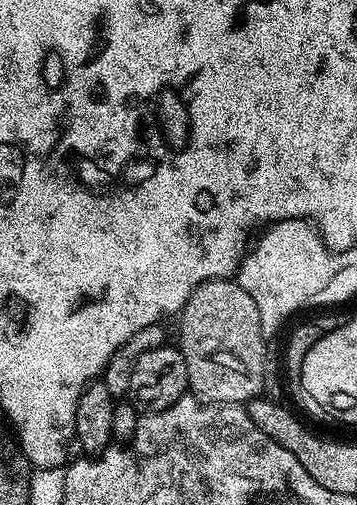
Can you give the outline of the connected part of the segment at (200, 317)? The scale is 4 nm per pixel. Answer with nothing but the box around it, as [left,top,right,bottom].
[178,278,267,405]

